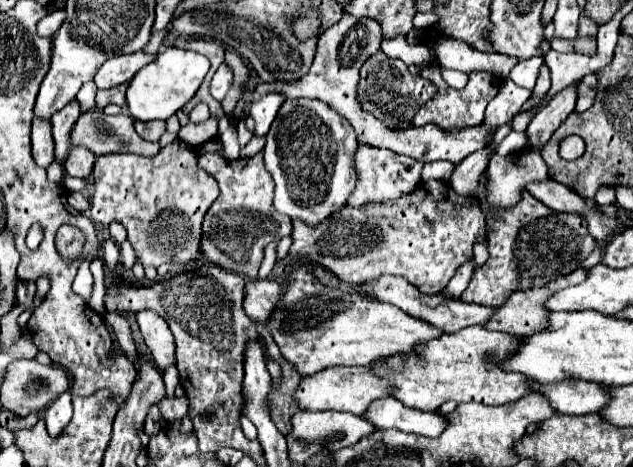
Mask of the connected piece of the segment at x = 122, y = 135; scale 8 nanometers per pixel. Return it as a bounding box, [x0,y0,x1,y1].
[71,110,159,156]

